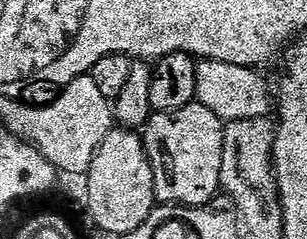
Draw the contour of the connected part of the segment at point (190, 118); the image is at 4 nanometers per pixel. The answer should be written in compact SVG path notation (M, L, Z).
M198 102L174 112L154 112L149 117L143 139L153 167L153 195L158 205L204 208L214 203L212 200L221 192L225 125L207 106Z

